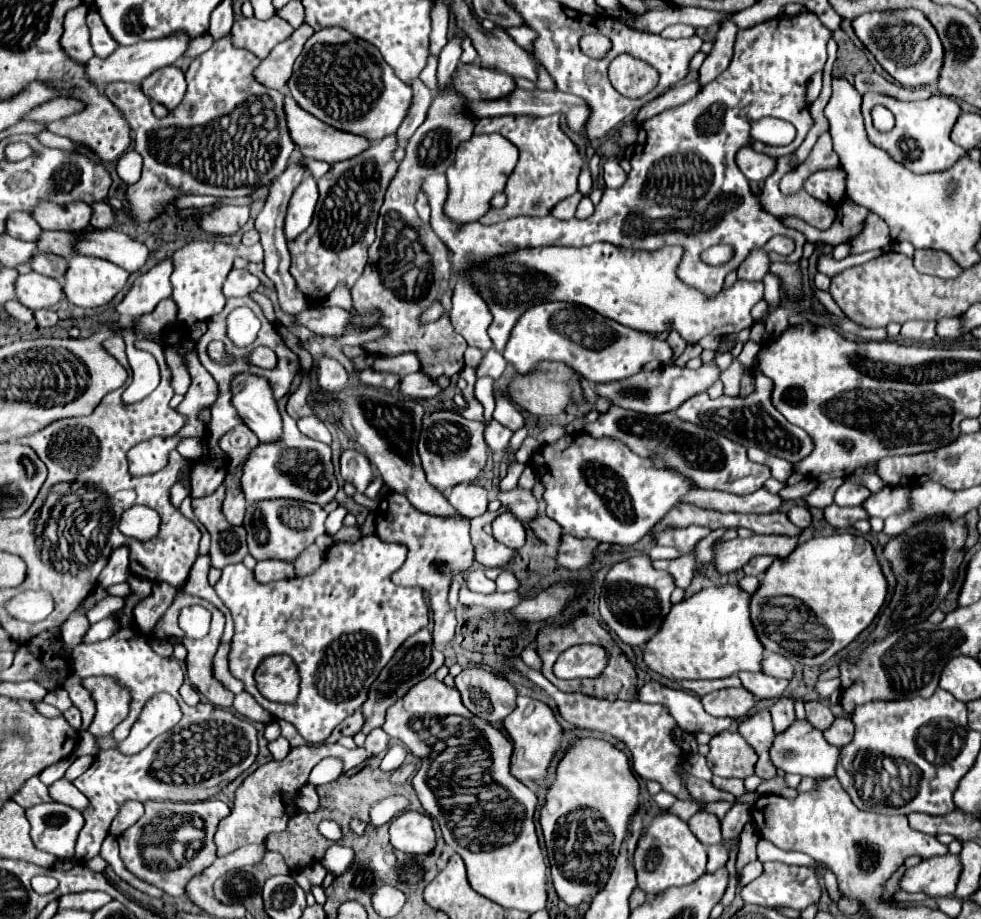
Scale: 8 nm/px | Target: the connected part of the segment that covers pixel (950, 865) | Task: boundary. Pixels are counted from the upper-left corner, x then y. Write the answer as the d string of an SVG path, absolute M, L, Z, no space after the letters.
M940 855L924 859L920 865L906 869L900 879L900 889L908 893L926 893L930 897L946 897L954 893L960 877L960 857Z

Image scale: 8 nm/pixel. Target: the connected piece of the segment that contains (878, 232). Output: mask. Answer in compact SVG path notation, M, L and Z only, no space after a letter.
M868 215L862 233L858 237L854 237L850 243L852 243L852 255L864 253L870 249L882 249L882 247L890 245L888 225L878 215Z

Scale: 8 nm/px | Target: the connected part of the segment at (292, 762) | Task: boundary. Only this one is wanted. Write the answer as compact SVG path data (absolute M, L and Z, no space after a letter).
M320 743L318 747L294 747L286 759L282 761L270 761L266 765L260 765L252 775L244 779L244 783L236 791L234 799L234 809L232 813L220 821L218 833L214 837L218 845L218 857L224 857L232 851L236 851L242 845L248 843L264 843L270 833L280 833L288 825L288 819L296 813L296 797L300 793L300 787L308 783L308 775L314 765L318 765L326 757L340 757L346 765L358 765L362 763L360 755L356 757L356 751L348 751L342 745L334 743Z

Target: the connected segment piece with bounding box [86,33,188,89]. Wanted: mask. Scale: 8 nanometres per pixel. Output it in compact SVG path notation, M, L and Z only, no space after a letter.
M176 33L176 35L168 37L168 39L140 41L140 43L130 45L130 47L118 47L108 59L92 57L86 63L86 75L88 75L88 79L98 89L104 89L104 85L118 83L118 81L124 81L124 83L140 83L142 79L146 79L148 75L152 75L152 71L156 71L160 67L166 67L166 65L172 65L178 57L184 55L186 47L188 47L188 37L184 33Z

